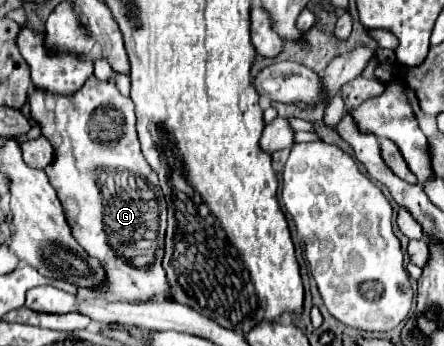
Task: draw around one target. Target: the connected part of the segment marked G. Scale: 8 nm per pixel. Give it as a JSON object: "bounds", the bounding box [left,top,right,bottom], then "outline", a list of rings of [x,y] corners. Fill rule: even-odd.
{"bounds":[30,76,172,302],"outline":[[[94,76],[78,94],[70,98],[58,98],[38,88],[30,92],[30,114],[42,126],[42,134],[54,146],[54,160],[46,166],[50,184],[58,192],[64,206],[66,220],[72,228],[72,236],[92,258],[98,258],[106,274],[98,288],[78,288],[78,298],[102,298],[108,302],[148,302],[156,296],[172,300],[170,284],[162,268],[164,258],[164,234],[166,234],[166,202],[158,184],[158,176],[146,164],[140,142],[136,136],[136,116],[130,98],[122,96],[114,82],[98,82]]]}

